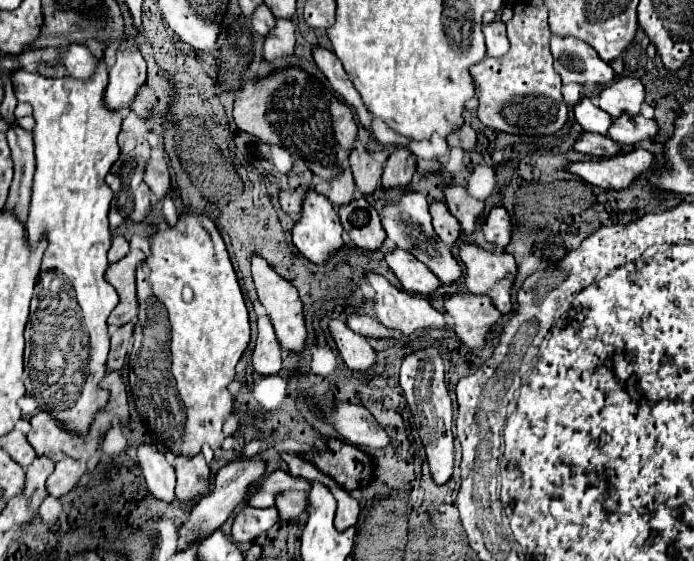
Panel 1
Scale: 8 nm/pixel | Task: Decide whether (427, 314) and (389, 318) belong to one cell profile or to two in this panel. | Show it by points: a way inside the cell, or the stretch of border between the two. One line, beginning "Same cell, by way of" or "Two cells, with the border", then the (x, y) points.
Same cell, by way of (408, 303)

